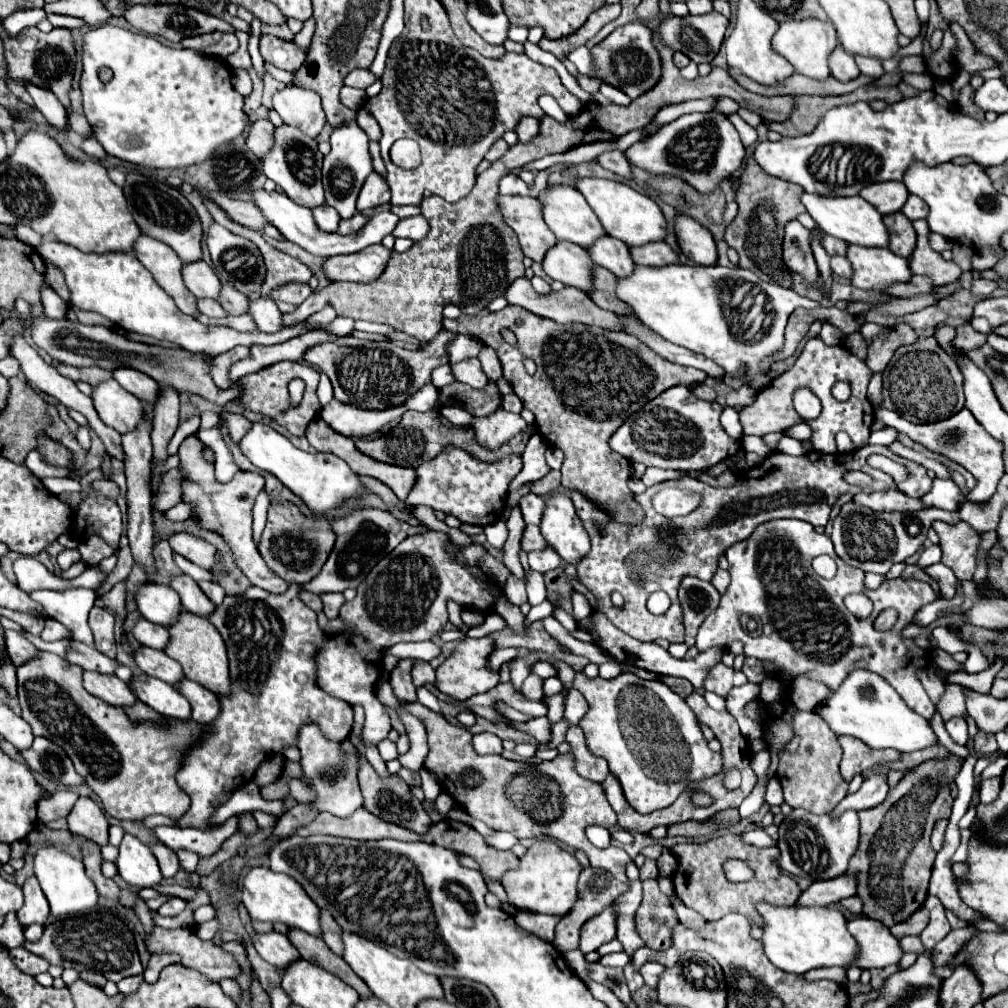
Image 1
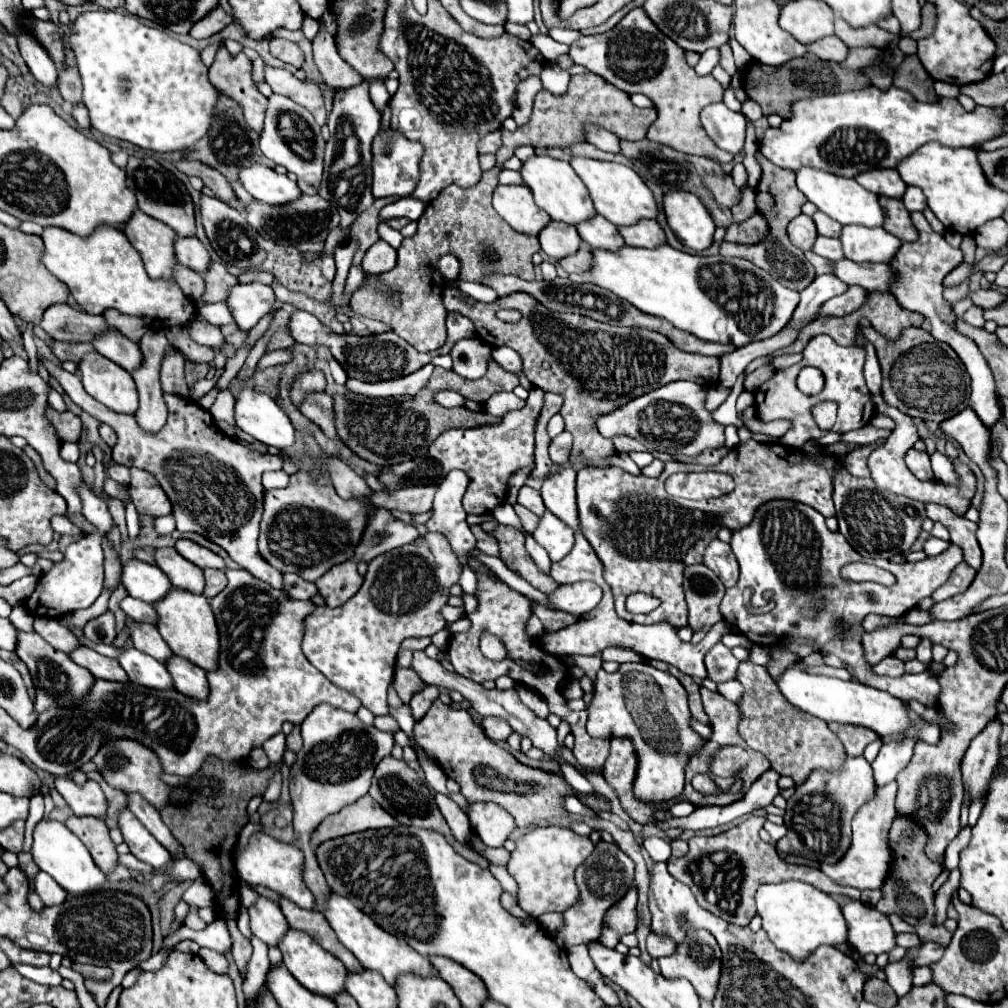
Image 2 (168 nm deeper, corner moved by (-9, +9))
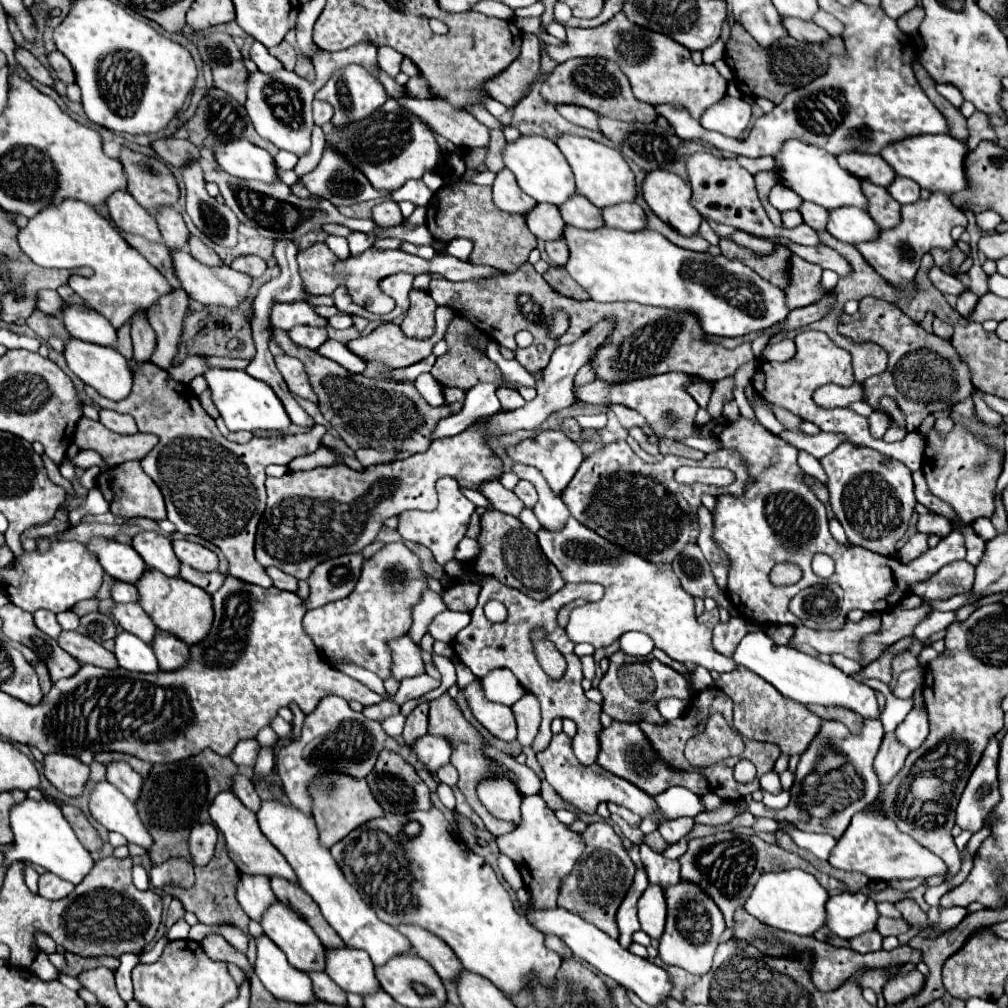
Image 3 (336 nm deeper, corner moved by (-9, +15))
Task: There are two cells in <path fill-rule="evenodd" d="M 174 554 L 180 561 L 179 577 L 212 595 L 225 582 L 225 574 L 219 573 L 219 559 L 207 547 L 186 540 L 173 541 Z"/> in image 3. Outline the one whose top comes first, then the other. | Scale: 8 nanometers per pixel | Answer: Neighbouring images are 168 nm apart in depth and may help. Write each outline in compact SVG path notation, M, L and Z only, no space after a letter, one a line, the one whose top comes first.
M174 540L173 549L177 561L193 567L197 572L211 573L218 570L219 559L216 553L207 547L193 541Z
M181 564L179 577L188 583L192 583L192 585L196 585L196 587L200 587L209 595L218 591L226 579L225 574L219 573L218 570L211 571L211 573L202 573L185 564Z

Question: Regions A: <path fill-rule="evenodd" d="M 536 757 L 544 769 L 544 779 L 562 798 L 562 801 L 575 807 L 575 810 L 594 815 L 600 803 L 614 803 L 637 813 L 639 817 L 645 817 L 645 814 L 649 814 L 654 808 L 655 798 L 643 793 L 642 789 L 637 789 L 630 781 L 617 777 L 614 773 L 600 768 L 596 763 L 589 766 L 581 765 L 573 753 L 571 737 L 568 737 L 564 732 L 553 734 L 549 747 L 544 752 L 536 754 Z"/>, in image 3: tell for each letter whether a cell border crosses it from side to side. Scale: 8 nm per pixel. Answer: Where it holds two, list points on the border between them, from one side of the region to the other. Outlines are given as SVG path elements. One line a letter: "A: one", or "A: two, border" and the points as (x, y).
A: one

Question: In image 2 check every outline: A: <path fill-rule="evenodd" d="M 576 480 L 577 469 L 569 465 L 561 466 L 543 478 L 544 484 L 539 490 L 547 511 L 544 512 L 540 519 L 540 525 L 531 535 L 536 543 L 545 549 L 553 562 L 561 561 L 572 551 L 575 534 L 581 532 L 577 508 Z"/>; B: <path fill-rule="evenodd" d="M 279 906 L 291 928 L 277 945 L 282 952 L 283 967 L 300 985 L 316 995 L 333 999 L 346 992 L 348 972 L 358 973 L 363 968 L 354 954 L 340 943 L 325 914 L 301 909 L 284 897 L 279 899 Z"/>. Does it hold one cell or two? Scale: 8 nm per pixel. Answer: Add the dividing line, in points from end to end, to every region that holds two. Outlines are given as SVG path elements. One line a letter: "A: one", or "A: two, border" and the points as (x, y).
A: two, border (547, 510), (564, 522), (575, 533)
B: two, border (291, 929), (295, 928), (307, 934), (325, 950), (331, 952), (349, 971)

